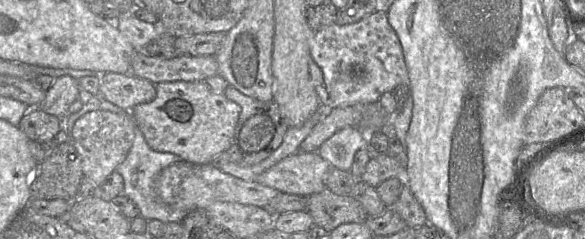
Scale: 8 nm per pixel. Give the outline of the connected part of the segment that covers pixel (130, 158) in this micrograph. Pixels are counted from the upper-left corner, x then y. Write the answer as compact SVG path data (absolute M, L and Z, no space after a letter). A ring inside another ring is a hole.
M135 123L135 138L133 145L125 160L116 167L124 179L123 193L128 196L139 208L140 216L146 220L157 219L163 223L182 222L189 211L183 209L170 208L164 203L155 191L155 180L157 175L167 166L183 161L178 155L169 152L159 152L153 150L145 140L144 135Z

